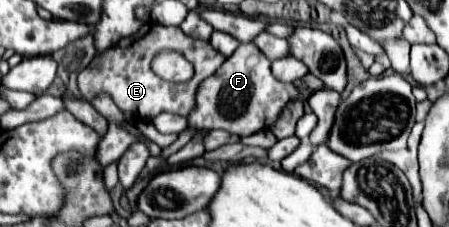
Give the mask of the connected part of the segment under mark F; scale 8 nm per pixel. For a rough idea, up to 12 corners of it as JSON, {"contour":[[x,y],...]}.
{"contour":[[240,45],[198,87],[188,125],[254,135],[300,99]]}

